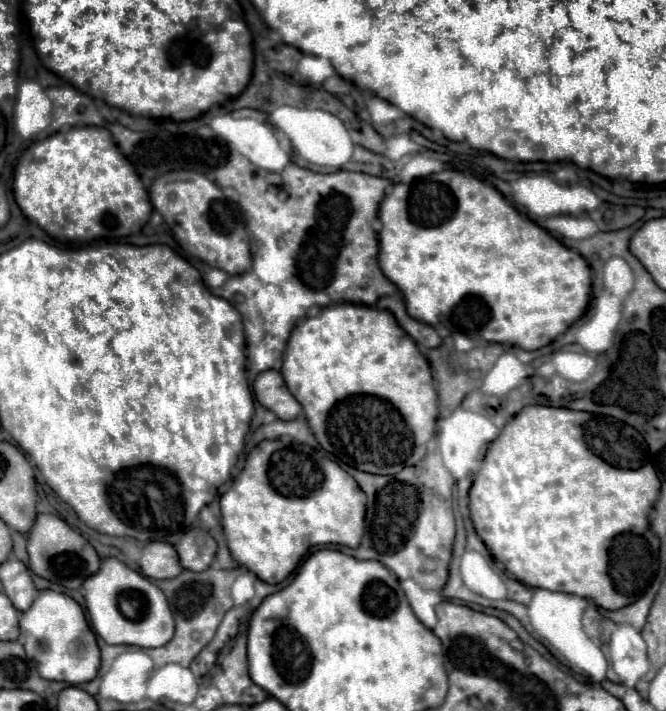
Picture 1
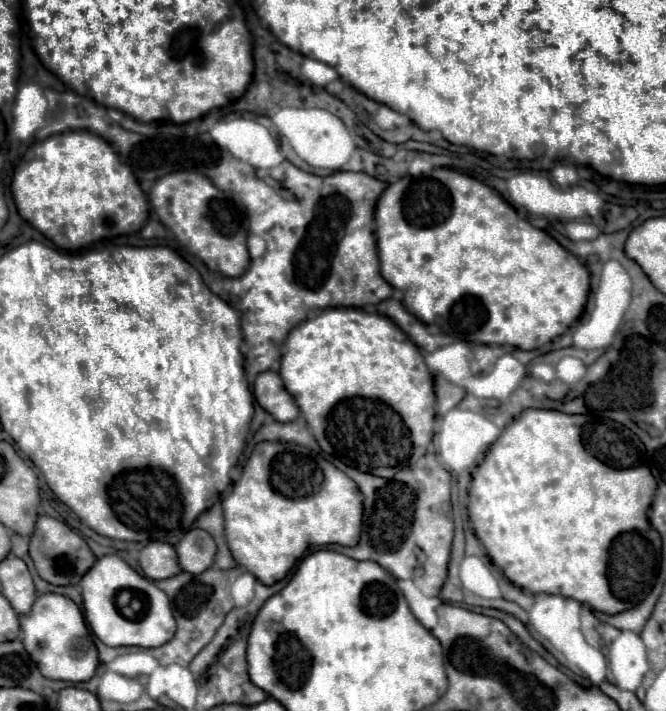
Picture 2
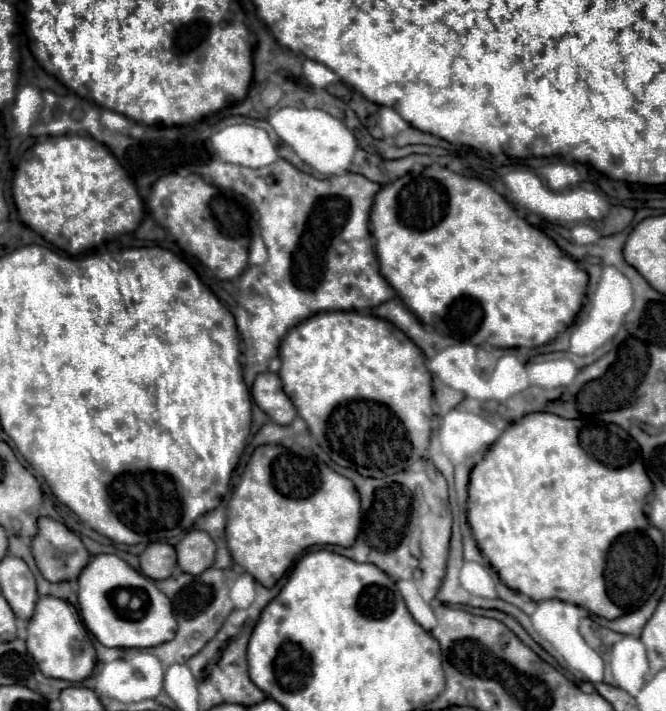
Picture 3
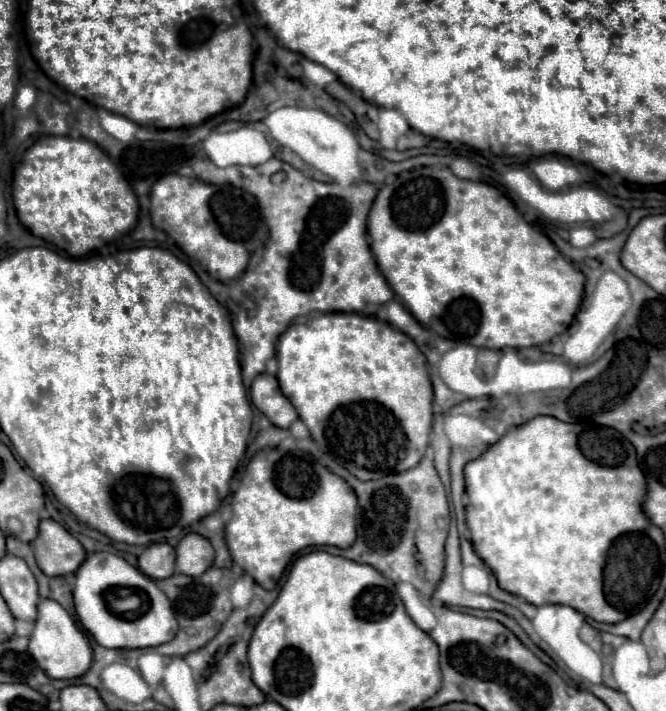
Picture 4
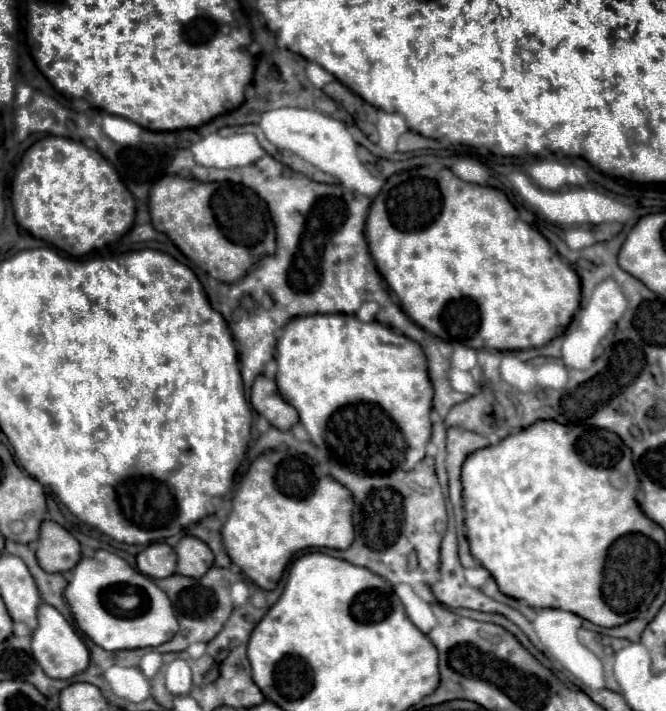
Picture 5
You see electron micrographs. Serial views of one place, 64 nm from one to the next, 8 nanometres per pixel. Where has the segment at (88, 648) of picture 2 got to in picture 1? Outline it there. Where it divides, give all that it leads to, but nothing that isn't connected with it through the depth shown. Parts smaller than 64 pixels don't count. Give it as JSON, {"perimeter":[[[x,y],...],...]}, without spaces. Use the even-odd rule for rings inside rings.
{"perimeter":[[[42,590],[34,604],[20,614],[20,642],[38,666],[38,674],[46,680],[68,682],[68,684],[84,684],[96,678],[100,668],[100,648],[94,632],[88,626],[82,606],[54,590]]]}

